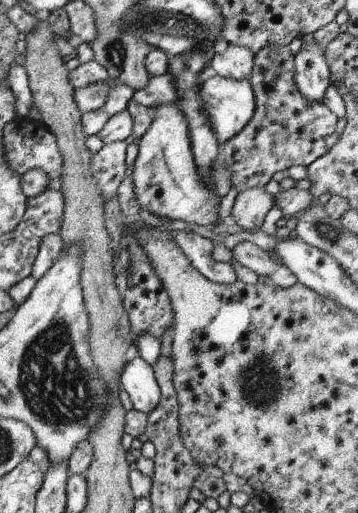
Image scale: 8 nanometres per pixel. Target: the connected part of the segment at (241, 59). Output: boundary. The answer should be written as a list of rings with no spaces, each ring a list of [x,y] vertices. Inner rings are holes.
[[[229,44],[225,52],[214,56],[212,68],[221,78],[244,81],[253,75],[255,61],[256,56],[248,47]]]

